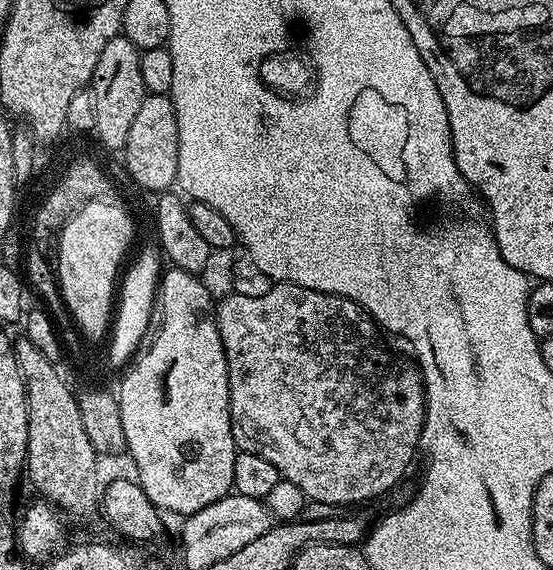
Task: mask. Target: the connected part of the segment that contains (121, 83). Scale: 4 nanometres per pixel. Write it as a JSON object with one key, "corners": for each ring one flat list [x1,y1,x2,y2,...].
{"corners":[[124,34,111,38,111,42,103,46,103,54,99,54,99,62,91,81,95,102,93,132,105,148,124,149,131,122,135,122,135,114,139,114,139,106,143,106,145,101,147,93,143,86,143,73,139,71,141,54,142,49,136,48]]}

